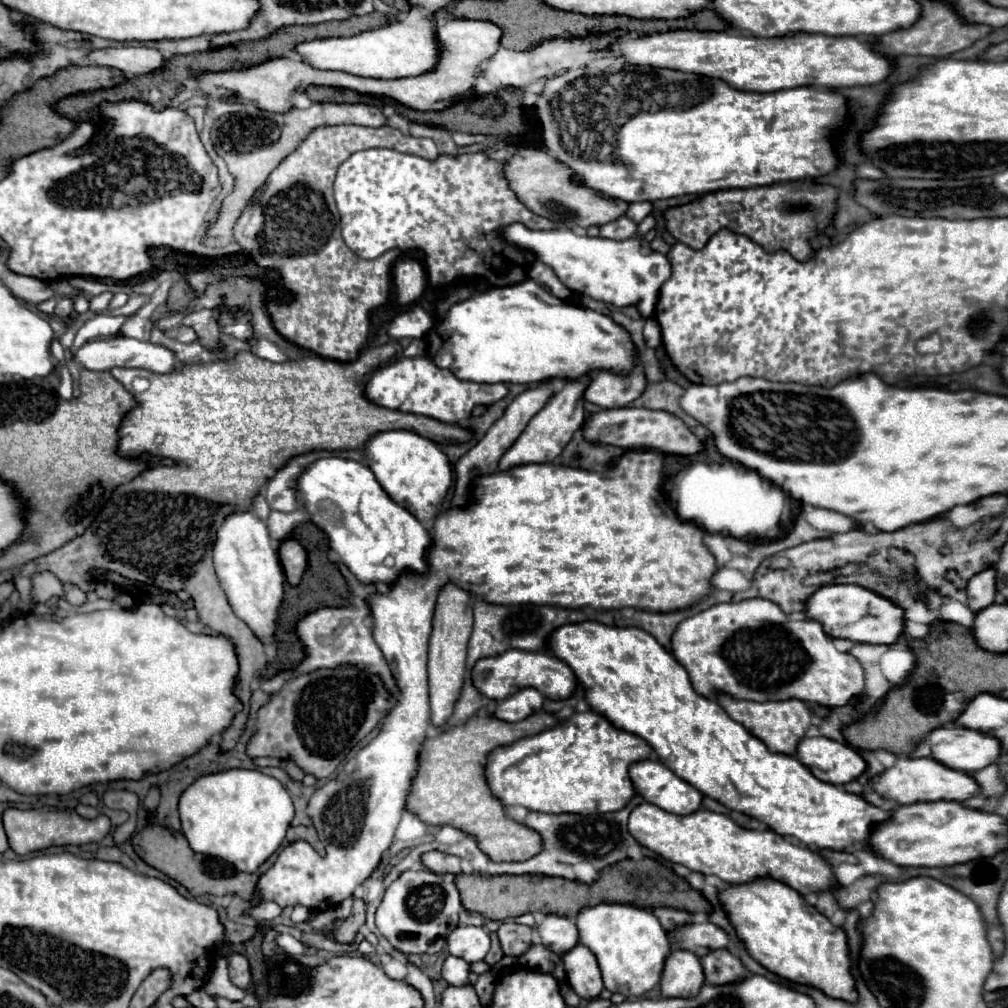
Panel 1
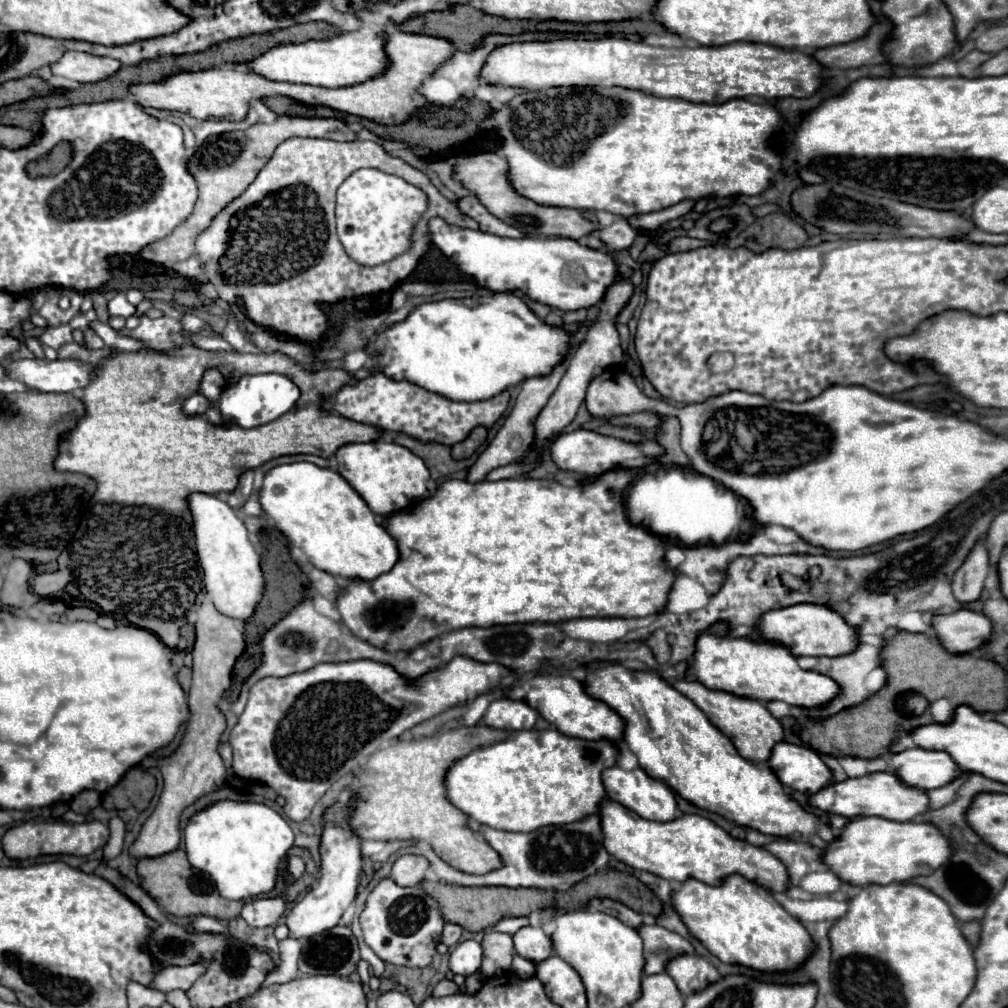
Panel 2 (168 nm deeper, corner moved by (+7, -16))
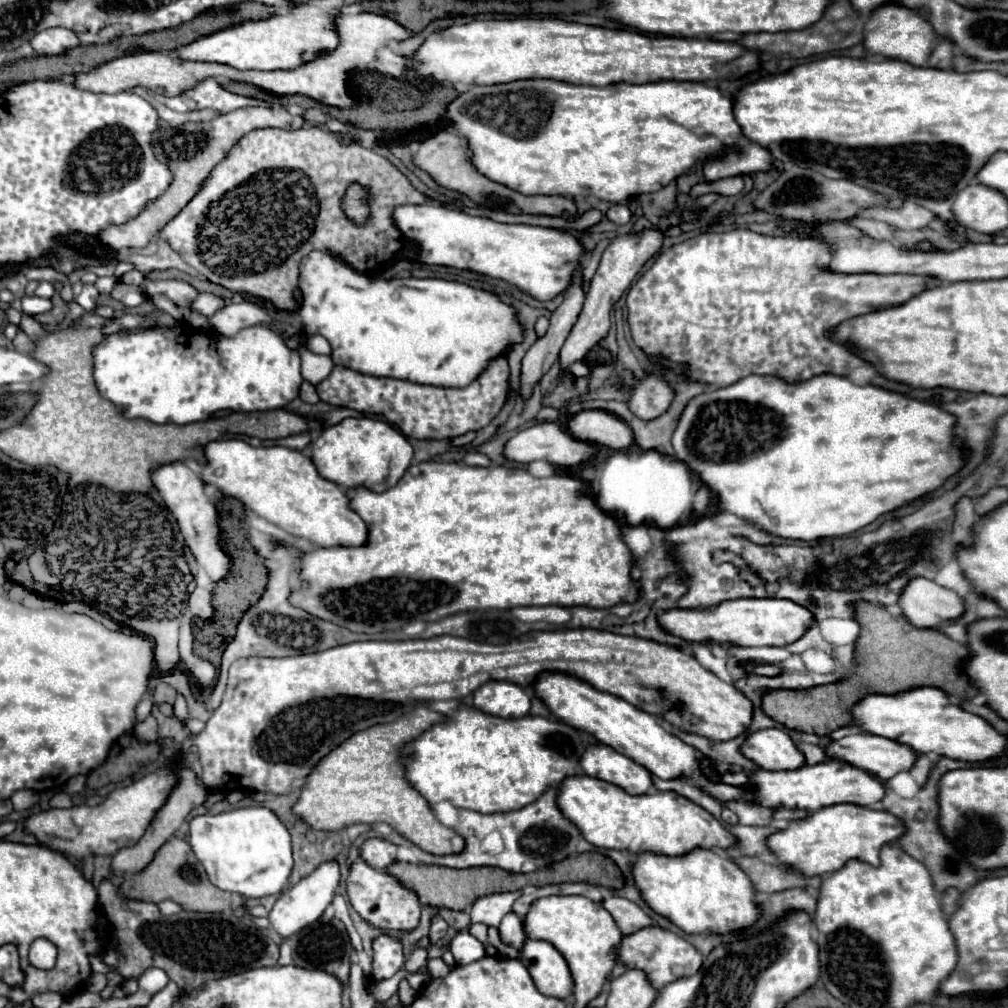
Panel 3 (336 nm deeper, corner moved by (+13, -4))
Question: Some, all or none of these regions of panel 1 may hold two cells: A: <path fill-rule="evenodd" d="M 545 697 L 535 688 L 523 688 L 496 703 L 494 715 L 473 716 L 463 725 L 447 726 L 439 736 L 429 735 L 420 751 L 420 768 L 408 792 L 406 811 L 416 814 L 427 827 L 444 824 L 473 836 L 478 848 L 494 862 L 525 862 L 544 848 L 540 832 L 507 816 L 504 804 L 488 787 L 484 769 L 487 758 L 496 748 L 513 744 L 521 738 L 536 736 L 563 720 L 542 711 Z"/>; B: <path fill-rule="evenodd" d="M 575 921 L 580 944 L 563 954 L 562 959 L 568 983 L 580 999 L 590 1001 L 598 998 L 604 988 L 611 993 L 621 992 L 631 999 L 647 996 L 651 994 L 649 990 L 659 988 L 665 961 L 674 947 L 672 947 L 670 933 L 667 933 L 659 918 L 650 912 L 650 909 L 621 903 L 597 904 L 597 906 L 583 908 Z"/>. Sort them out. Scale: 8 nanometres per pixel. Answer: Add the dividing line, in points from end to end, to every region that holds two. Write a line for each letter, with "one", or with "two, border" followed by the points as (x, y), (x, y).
A: two, border (541, 711), (539, 710), (518, 721), (512, 722), (493, 717)
B: two, border (580, 944), (582, 943), (596, 958), (604, 987)

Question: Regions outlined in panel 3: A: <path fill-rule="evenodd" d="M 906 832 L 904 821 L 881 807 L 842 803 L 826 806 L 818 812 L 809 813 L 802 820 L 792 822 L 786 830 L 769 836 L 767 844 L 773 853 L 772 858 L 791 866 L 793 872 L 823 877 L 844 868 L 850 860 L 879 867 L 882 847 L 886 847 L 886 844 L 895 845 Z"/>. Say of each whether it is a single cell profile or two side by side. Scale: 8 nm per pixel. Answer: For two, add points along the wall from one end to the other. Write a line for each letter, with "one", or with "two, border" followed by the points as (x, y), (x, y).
A: one

